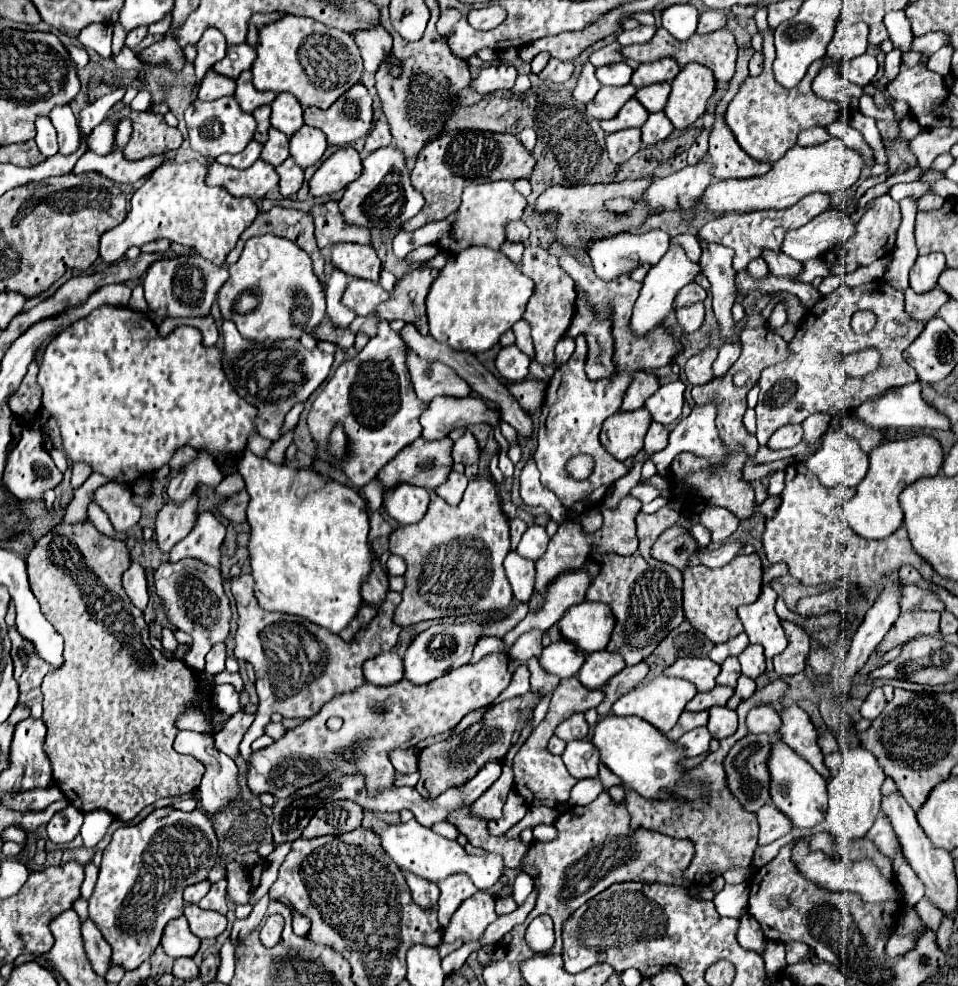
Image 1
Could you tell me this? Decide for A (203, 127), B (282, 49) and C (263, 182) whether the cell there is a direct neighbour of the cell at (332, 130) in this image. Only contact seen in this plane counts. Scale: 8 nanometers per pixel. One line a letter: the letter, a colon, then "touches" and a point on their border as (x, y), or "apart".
A: apart
B: touches (334, 100)
C: apart

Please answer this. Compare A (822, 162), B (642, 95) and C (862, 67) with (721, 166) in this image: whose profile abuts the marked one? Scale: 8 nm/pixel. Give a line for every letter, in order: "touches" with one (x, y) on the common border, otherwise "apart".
A: touches (745, 177)
B: apart
C: apart

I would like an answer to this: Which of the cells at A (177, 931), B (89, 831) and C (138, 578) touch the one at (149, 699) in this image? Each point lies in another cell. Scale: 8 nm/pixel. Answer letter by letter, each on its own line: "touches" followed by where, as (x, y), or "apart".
A: apart
B: touches (101, 809)
C: touches (126, 592)

